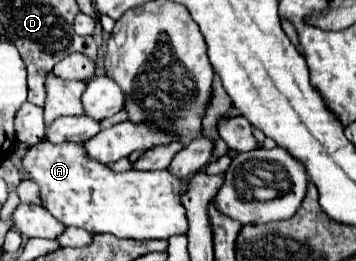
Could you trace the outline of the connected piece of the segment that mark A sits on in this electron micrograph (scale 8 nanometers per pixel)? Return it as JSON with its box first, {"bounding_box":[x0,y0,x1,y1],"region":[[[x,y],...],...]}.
{"bounding_box":[22,140,188,240],"region":[[[48,140],[30,146],[22,162],[32,180],[40,184],[44,208],[50,208],[50,214],[58,216],[66,226],[134,240],[168,240],[188,230],[186,210],[180,200],[188,186],[186,180],[170,174],[170,170],[128,170],[118,174],[100,162],[90,162],[90,158],[82,154],[82,144],[52,144]]]}

